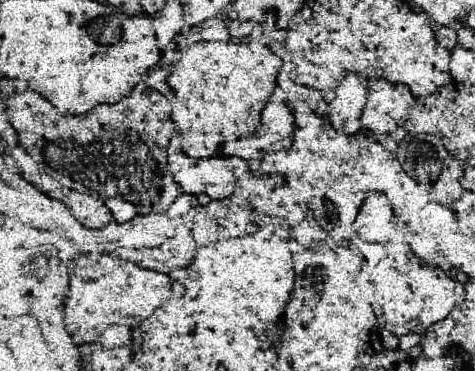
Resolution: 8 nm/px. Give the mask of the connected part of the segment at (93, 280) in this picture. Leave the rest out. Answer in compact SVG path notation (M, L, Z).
M81 255L71 261L71 281L69 281L69 297L65 301L65 325L69 333L81 341L93 341L97 339L109 325L125 325L131 327L137 321L141 321L147 313L151 313L155 307L161 307L167 303L167 287L171 279L169 275L157 275L147 269L139 269L131 261L117 259L111 255Z

